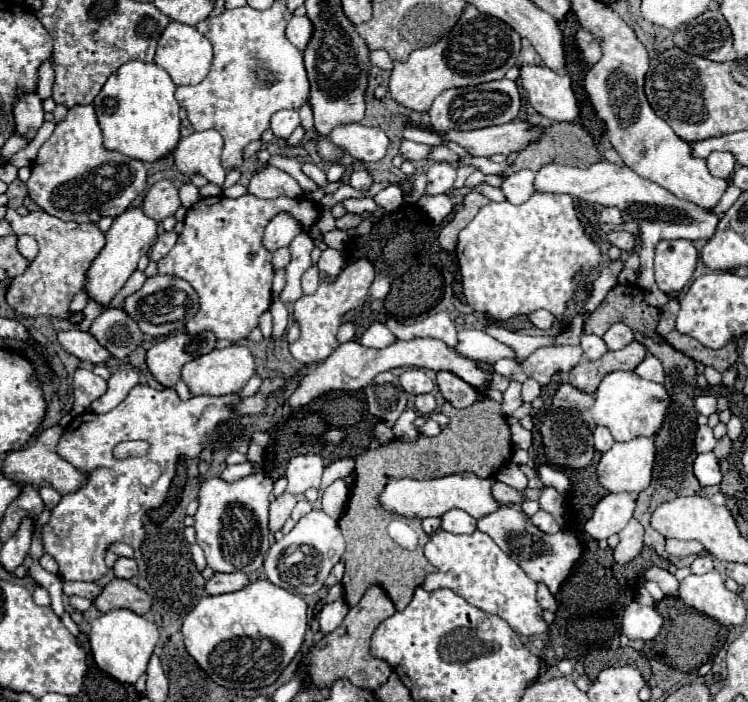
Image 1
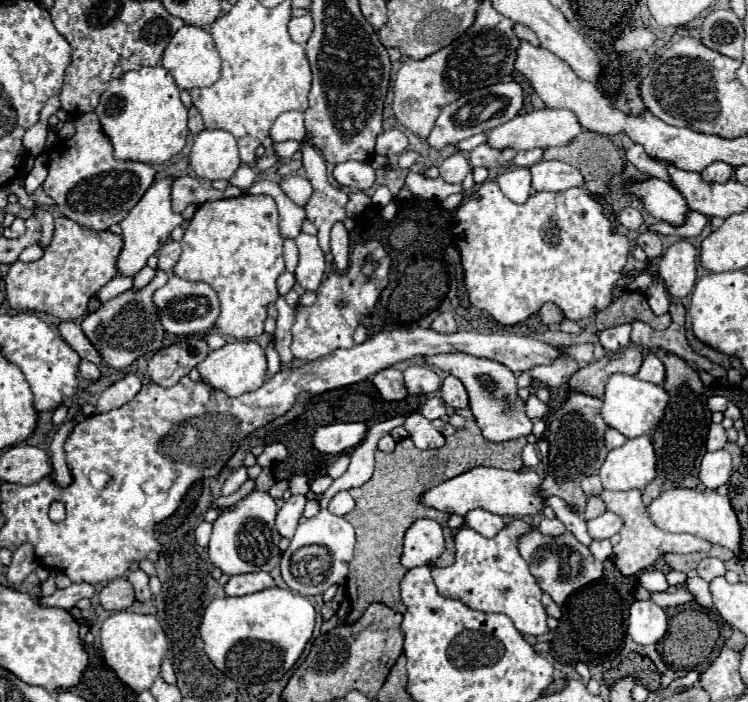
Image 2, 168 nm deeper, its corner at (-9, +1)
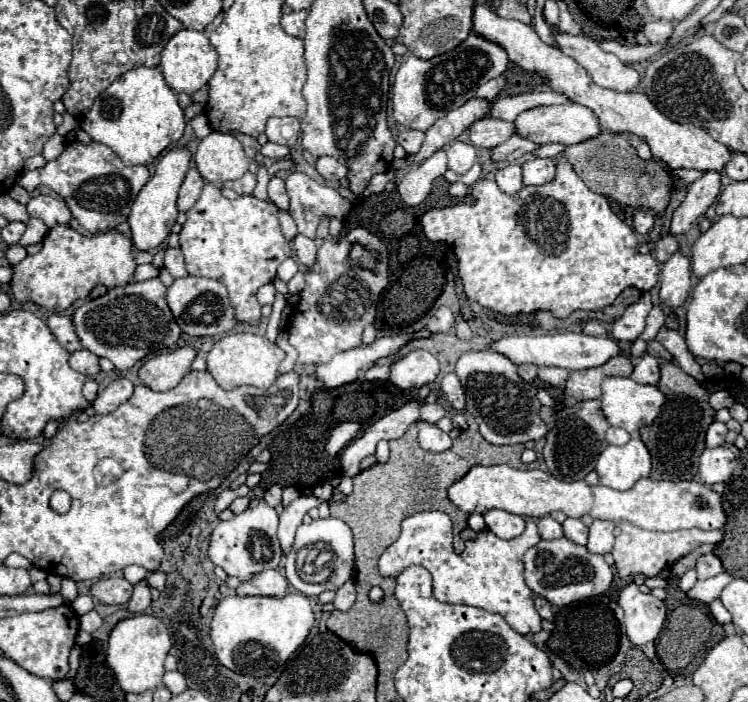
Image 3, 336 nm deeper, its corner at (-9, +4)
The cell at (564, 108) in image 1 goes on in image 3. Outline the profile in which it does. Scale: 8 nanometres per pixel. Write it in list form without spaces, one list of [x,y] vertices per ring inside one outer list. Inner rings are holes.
[[[476,2],[474,30],[492,42],[498,42],[508,52],[510,62],[518,64],[526,72],[536,72],[540,78],[548,80],[548,86],[554,92],[564,94],[568,100],[590,108],[596,114],[598,126],[602,132],[616,132],[616,134],[632,132],[632,134],[636,134],[638,138],[648,142],[654,158],[664,162],[668,168],[694,168],[694,170],[702,170],[702,172],[706,172],[706,170],[722,172],[724,170],[732,152],[726,144],[714,140],[704,128],[672,122],[670,118],[660,114],[656,110],[656,106],[648,100],[648,96],[642,92],[618,92],[618,90],[600,88],[598,84],[592,82],[592,78],[586,74],[586,70],[576,60],[562,54],[558,48],[544,44],[532,26],[526,26],[518,20],[504,20],[500,16],[496,16],[494,12],[490,12],[485,3]]]

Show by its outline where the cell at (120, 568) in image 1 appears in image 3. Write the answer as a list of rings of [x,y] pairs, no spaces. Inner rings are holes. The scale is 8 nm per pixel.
[[[140,580],[138,584],[134,584],[134,594],[132,594],[130,602],[128,602],[128,610],[132,614],[140,614],[140,612],[144,612],[150,606],[150,602],[152,602],[150,586],[148,586],[146,580]]]

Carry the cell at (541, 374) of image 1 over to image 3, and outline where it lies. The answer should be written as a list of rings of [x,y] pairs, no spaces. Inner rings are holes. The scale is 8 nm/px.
[[[538,368],[538,378],[552,384],[552,386],[564,386],[568,378],[568,370],[564,368]]]

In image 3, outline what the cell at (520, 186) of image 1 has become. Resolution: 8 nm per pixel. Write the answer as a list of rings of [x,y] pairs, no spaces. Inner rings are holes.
[[[518,164],[504,166],[496,172],[496,184],[504,194],[518,194],[522,190],[522,168]]]

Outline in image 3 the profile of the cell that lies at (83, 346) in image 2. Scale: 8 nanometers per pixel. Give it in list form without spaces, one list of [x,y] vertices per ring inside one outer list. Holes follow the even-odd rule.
[[[52,314],[48,318],[48,326],[50,330],[54,332],[56,340],[68,350],[68,352],[76,352],[76,350],[82,350],[82,342],[76,334],[76,326],[72,324],[72,318],[66,316],[66,314]]]

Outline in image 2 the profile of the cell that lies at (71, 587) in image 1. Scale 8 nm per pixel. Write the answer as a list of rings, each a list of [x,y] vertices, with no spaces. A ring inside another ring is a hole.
[[[72,583],[66,589],[56,589],[54,595],[48,595],[48,597],[40,595],[38,603],[42,607],[60,607],[60,609],[70,611],[82,597],[92,597],[92,595],[94,595],[94,587],[92,585],[88,585],[88,583],[80,583],[80,585]]]

